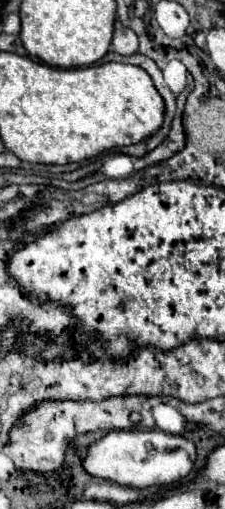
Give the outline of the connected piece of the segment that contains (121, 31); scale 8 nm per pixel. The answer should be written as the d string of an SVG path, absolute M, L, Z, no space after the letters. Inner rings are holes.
M119 27L113 33L113 49L119 55L133 55L133 53L137 53L137 47L139 47L139 39L137 39L135 31L131 31L127 27Z

